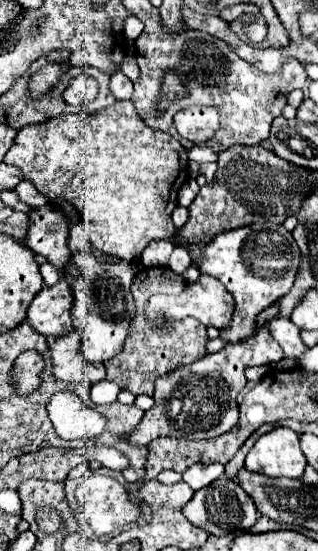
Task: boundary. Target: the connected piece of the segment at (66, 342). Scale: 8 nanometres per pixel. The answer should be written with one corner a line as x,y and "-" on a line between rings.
73,329
49,345
51,361
53,361
53,375
61,381
81,381
85,359
79,351
79,333

